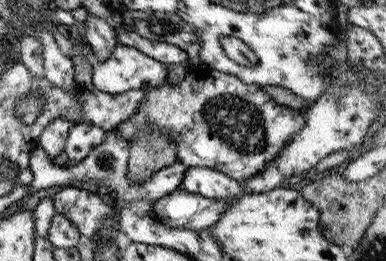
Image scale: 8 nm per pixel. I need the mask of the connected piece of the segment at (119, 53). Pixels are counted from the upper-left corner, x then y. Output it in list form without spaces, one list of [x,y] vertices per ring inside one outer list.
[[[122,43],[116,45],[105,62],[92,63],[93,84],[107,94],[159,86],[167,73],[168,65]]]

